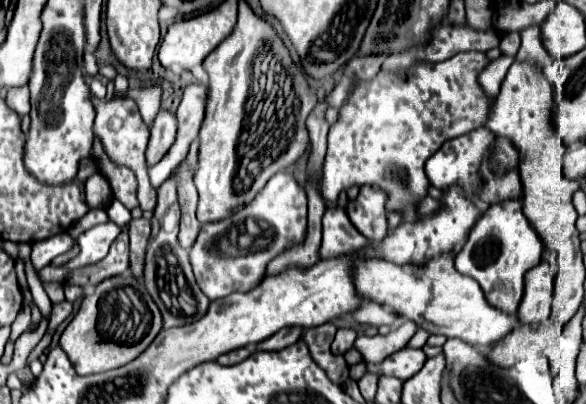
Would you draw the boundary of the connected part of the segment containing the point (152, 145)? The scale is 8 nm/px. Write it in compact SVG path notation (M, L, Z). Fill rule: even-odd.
M160 110L150 128L150 142L146 148L148 168L152 168L164 156L164 152L168 152L174 138L176 138L176 116L166 110Z

